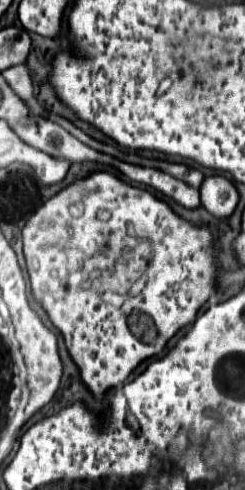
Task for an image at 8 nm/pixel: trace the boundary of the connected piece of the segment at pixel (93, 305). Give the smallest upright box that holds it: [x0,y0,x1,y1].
[23,171,217,399]

